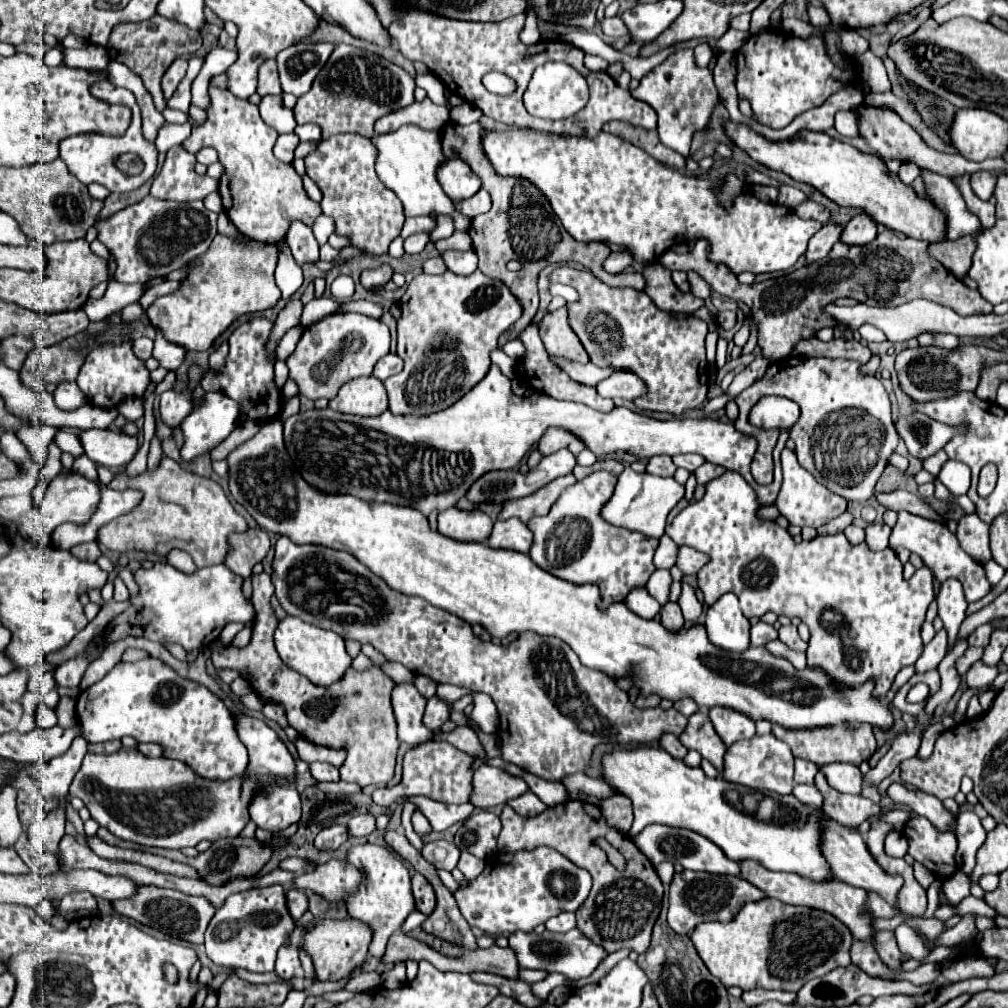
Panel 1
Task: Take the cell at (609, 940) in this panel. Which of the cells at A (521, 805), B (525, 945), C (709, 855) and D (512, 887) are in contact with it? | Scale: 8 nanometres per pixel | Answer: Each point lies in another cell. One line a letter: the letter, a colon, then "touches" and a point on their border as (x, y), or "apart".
A: touches (524, 815)
B: touches (591, 940)
C: touches (641, 852)
D: touches (561, 855)

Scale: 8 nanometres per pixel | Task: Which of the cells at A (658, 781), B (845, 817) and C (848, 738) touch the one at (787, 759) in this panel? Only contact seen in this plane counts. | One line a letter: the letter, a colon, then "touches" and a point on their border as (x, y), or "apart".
A: touches (753, 787)
B: apart
C: touches (785, 743)

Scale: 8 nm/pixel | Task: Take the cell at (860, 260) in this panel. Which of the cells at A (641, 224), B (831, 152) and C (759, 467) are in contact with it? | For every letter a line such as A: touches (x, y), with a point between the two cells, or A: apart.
A: touches (714, 261)
B: touches (917, 239)
C: touches (781, 358)

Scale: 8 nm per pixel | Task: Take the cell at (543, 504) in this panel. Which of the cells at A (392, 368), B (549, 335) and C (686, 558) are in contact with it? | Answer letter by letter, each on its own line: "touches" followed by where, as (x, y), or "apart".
A: apart
B: apart
C: apart

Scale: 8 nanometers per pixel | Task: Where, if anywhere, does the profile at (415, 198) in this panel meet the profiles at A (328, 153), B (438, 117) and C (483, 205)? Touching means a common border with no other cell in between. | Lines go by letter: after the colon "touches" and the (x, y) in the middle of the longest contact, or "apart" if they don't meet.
A: touches (382, 181)
B: touches (406, 125)
C: touches (461, 212)

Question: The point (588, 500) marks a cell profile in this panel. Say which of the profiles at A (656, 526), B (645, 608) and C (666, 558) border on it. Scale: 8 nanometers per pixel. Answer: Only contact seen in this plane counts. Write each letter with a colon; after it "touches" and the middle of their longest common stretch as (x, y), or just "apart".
A: touches (618, 525)
B: touches (632, 589)
C: touches (654, 553)

